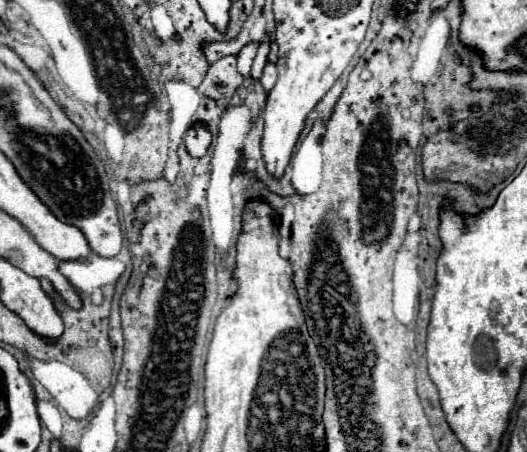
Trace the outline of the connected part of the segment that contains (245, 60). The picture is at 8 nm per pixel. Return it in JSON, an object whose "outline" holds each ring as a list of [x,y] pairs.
{"outline":[[[248,42],[240,52],[238,52],[238,72],[248,78],[250,76],[250,68],[254,62],[254,56],[258,52],[258,42]]]}

